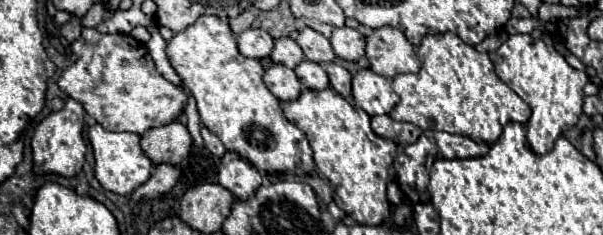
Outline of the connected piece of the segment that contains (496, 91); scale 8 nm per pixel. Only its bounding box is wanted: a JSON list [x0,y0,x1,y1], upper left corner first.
[389,35,531,145]

